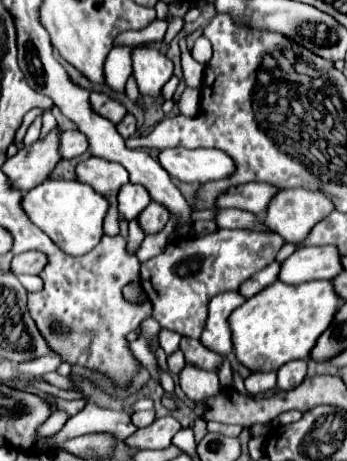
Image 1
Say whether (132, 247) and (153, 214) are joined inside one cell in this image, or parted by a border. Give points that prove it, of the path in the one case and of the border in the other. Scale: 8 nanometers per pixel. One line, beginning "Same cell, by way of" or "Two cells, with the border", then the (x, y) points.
Two cells, with the border (137, 219), (137, 226), (140, 226), (141, 232), (143, 232), (143, 234), (145, 235)

